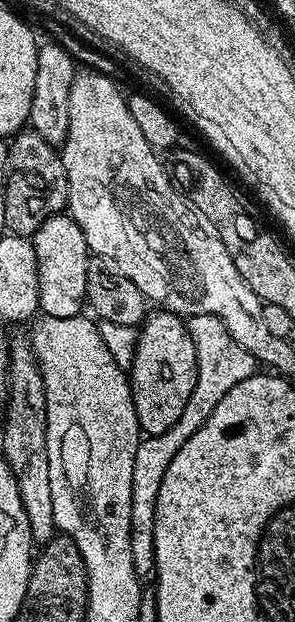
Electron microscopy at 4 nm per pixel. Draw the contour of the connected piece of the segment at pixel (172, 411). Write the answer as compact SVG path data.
M153 311L146 316L139 332L128 377L139 429L150 437L166 432L179 420L198 379L198 361L195 342L181 315Z

